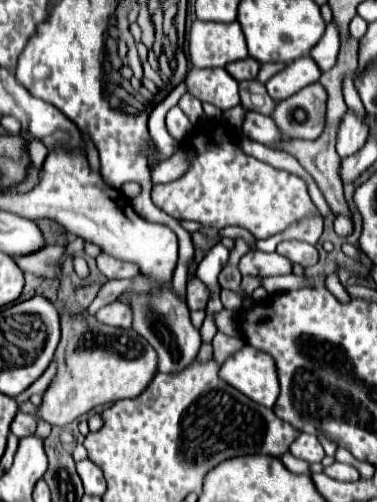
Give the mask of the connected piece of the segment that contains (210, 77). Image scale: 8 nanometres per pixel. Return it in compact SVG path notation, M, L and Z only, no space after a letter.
M190 67L186 81L206 81L206 97L214 97L214 105L218 109L230 109L240 103L238 81L232 79L232 75L228 75L228 71L222 67Z

